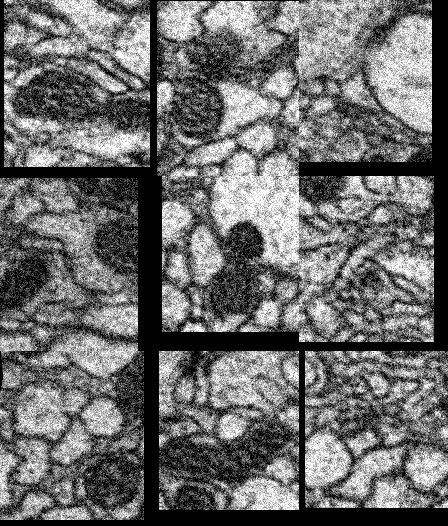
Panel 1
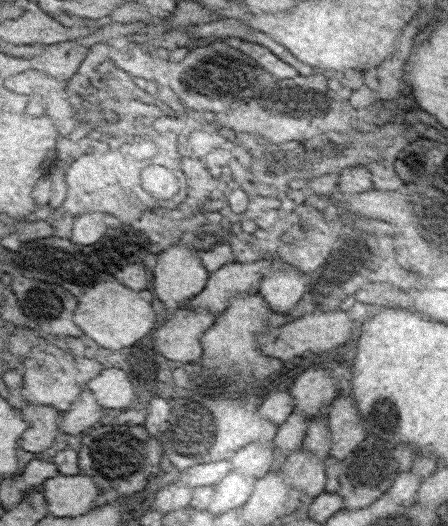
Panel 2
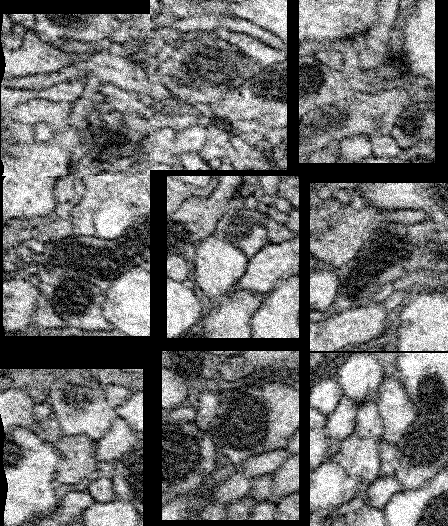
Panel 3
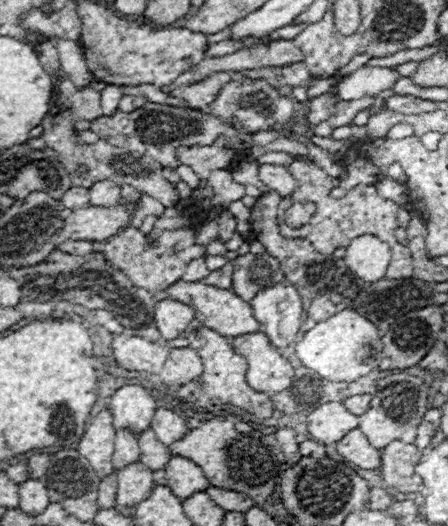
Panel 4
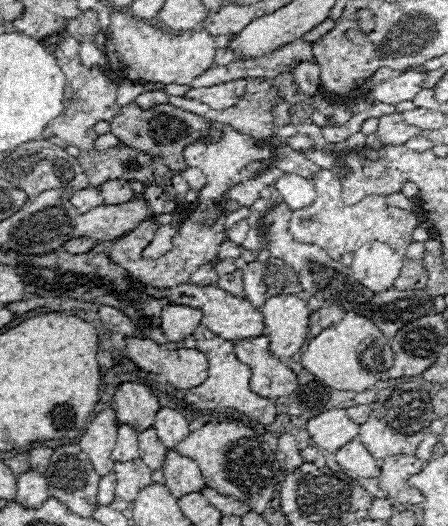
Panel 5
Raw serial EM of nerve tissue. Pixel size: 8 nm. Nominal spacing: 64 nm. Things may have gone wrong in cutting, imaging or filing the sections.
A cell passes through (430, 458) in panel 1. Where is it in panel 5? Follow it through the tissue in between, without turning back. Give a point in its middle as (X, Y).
(178, 322)

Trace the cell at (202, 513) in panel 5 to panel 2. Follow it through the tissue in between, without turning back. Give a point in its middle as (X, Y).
(235, 491)

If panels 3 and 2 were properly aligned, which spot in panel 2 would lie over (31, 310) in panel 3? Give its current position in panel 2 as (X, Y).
(2, 308)

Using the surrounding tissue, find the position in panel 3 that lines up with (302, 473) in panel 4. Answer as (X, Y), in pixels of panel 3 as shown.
(196, 438)

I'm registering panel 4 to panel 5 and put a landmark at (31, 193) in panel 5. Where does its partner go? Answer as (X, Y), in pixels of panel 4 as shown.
(18, 196)

